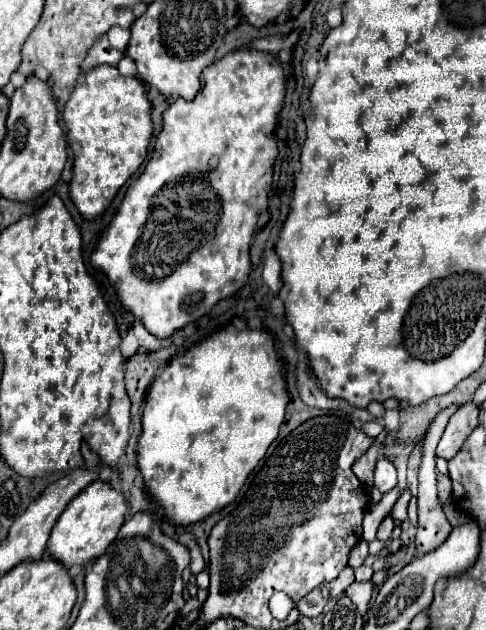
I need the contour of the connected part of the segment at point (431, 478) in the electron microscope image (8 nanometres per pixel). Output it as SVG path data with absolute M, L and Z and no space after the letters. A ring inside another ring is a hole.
M448 406L448 408L440 410L440 412L434 416L434 420L432 420L432 424L430 424L430 428L428 428L428 434L426 434L426 438L424 438L424 444L422 444L422 464L420 464L420 474L418 474L418 480L420 480L420 486L418 486L418 532L416 532L416 548L418 548L420 554L426 554L426 552L438 548L438 546L448 538L448 534L452 532L452 526L448 524L448 520L446 520L446 516L444 516L444 512L442 512L442 508L440 508L440 504L438 504L436 464L434 464L436 452L434 452L434 450L436 450L436 444L438 444L438 440L440 440L440 434L442 434L444 428L446 428L446 420L456 412L456 408L458 408L458 406Z

